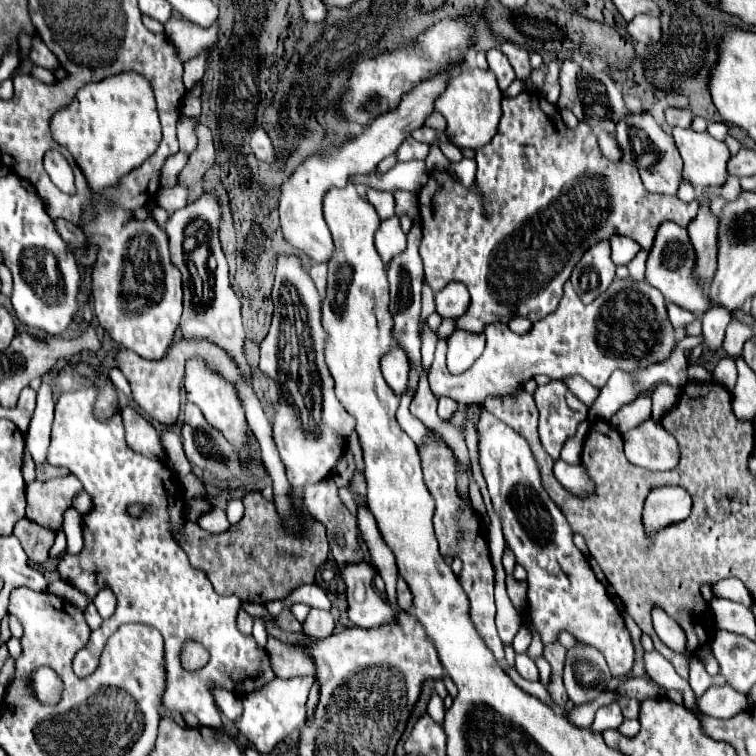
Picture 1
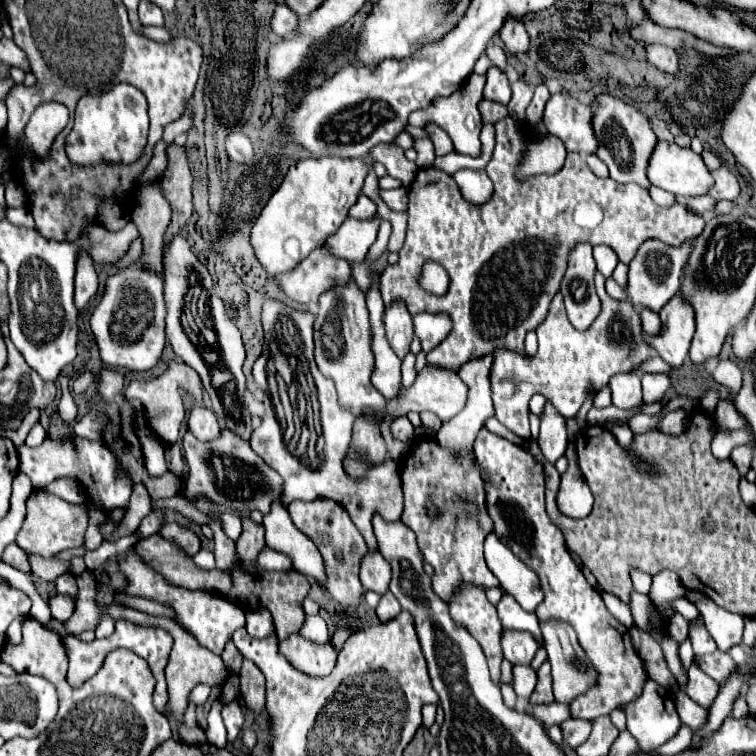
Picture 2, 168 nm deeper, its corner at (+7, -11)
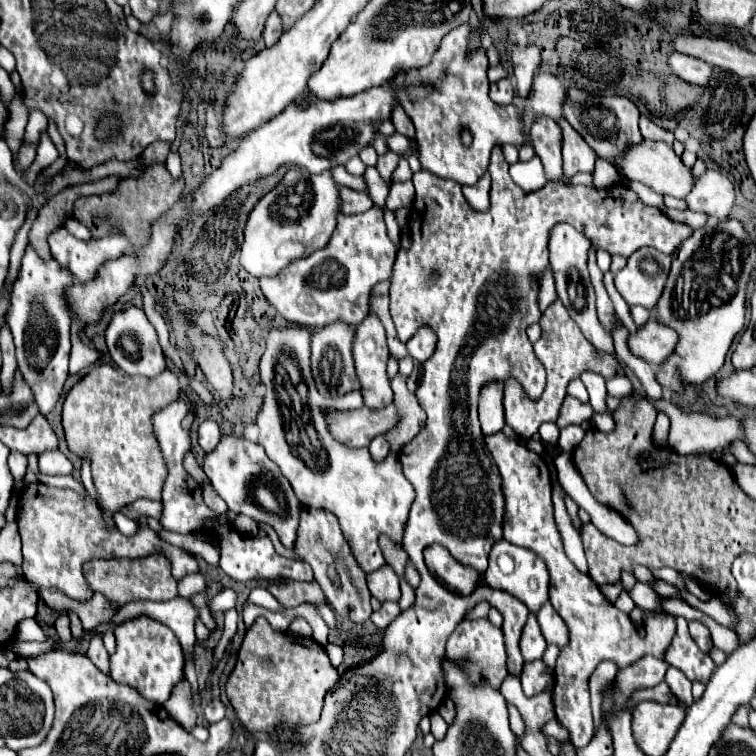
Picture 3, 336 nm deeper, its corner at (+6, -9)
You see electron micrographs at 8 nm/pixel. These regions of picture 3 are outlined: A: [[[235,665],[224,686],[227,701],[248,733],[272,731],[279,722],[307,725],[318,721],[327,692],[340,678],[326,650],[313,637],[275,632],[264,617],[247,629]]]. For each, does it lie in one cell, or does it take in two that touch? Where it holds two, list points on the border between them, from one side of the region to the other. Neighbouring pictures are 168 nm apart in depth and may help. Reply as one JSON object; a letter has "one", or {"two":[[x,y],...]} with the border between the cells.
{"A":"one"}

